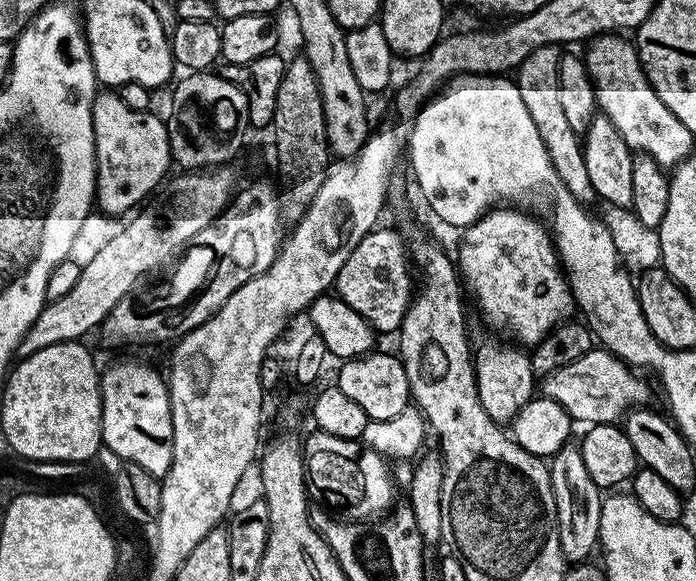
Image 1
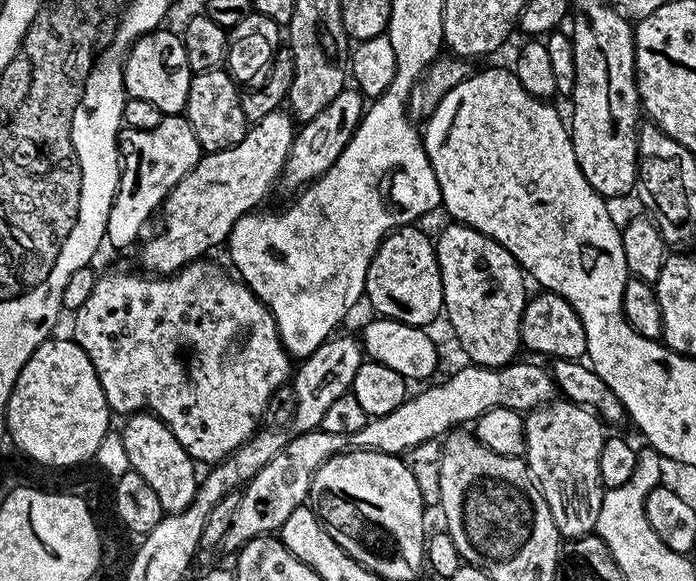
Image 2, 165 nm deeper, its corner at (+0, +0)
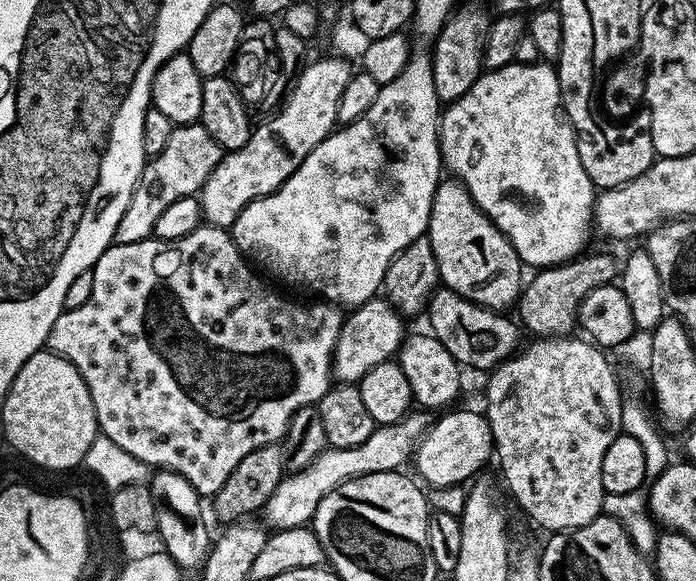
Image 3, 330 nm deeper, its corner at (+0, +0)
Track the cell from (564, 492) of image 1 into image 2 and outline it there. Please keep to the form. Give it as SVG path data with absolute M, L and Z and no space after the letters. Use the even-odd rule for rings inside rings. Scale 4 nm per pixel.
M557 398L524 416L524 450L532 477L554 514L561 537L575 538L595 533L598 510L605 494L598 474L598 454L606 439L606 428L591 408Z

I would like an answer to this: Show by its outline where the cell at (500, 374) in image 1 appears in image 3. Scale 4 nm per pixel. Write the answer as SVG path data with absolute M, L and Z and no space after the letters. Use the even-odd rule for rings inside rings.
M444 178L437 184L426 235L430 246L434 246L438 280L443 287L462 294L470 302L497 310L508 310L519 301L520 255L459 180Z

